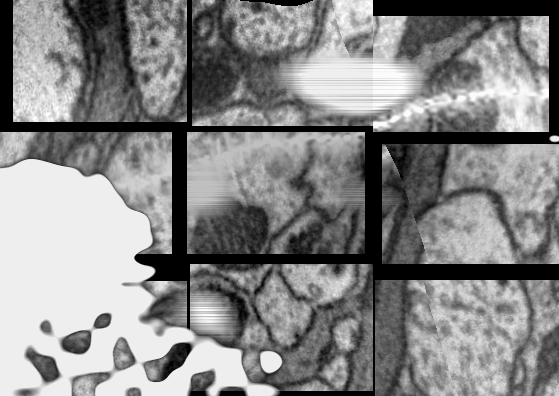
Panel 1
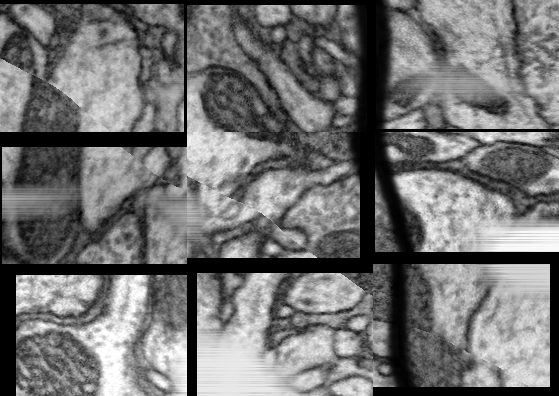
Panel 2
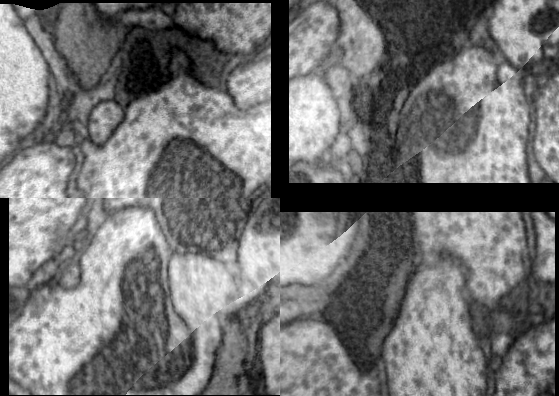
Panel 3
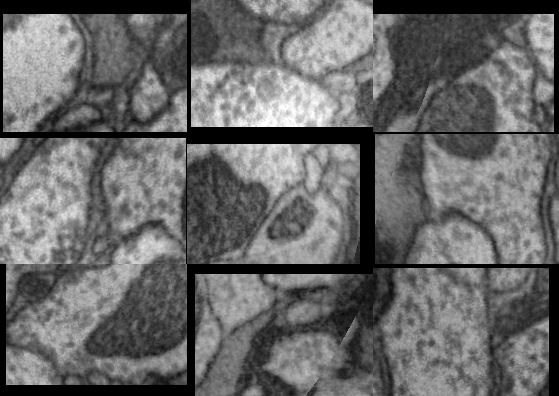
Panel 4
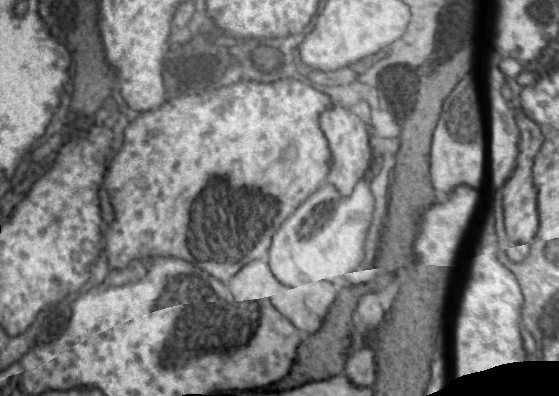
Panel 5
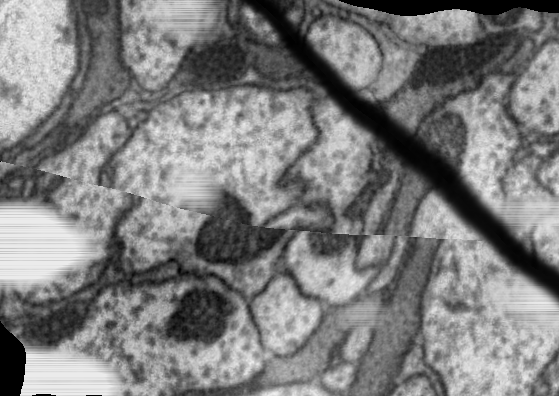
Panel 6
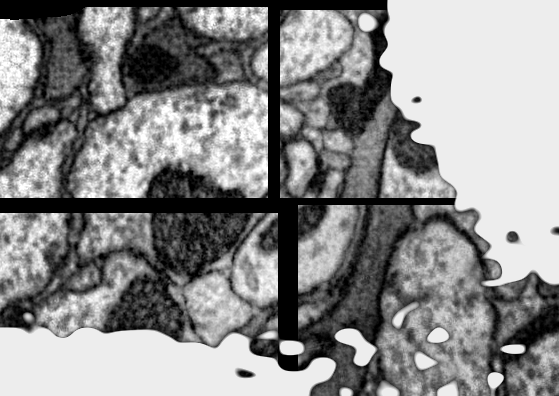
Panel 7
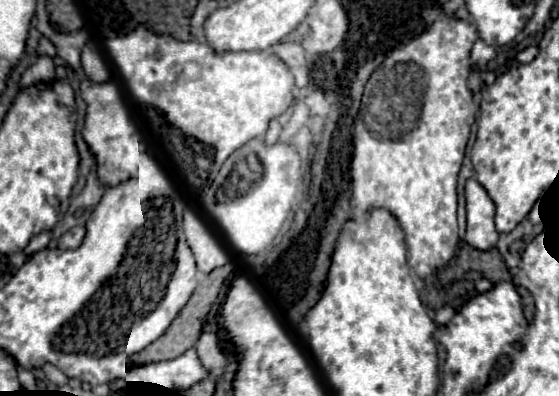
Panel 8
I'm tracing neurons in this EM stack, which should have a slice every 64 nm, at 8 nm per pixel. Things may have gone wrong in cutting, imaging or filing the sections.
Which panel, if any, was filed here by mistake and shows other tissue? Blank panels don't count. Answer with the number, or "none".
2

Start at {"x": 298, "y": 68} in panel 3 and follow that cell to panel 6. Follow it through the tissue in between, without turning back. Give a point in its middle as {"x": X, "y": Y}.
{"x": 337, "y": 55}

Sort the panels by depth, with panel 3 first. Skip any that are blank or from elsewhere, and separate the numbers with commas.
3, 8, 4, 7, 5, 1, 6

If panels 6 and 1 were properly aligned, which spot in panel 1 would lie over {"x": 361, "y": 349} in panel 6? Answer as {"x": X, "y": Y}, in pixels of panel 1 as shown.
{"x": 356, "y": 344}

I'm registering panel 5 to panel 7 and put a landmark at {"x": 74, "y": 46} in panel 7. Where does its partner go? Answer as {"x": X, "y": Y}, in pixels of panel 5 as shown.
{"x": 105, "y": 49}

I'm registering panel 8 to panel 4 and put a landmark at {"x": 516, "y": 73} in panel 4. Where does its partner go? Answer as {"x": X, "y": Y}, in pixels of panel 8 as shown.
{"x": 456, "y": 42}

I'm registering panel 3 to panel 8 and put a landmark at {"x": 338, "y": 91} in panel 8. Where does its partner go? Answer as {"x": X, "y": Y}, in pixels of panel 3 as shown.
{"x": 375, "y": 123}

